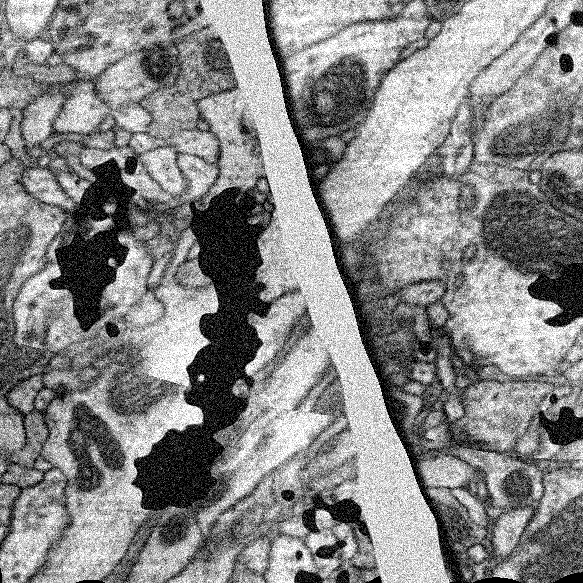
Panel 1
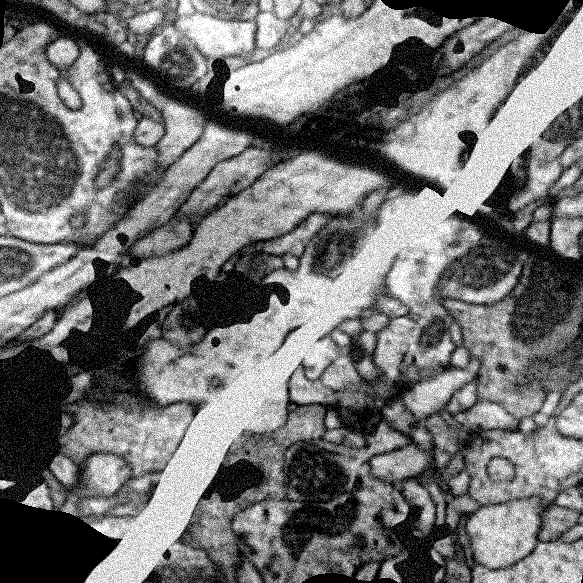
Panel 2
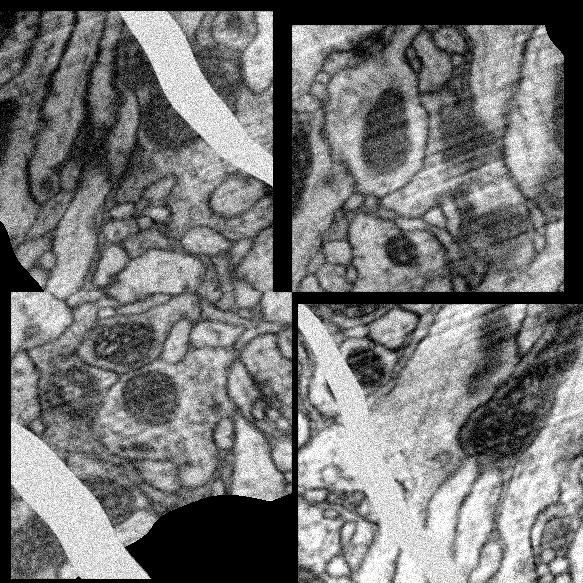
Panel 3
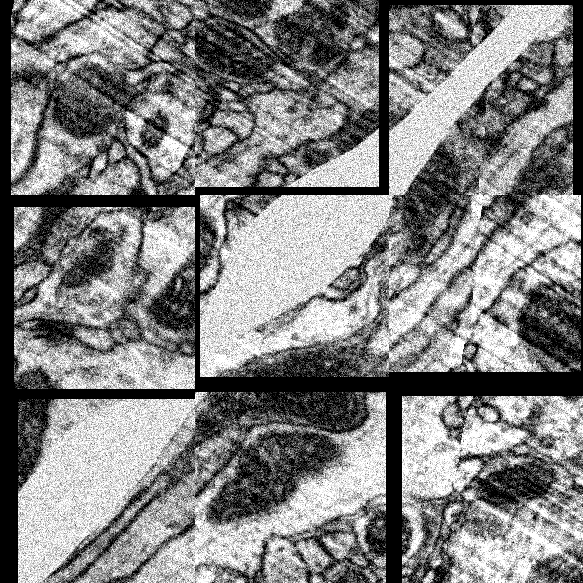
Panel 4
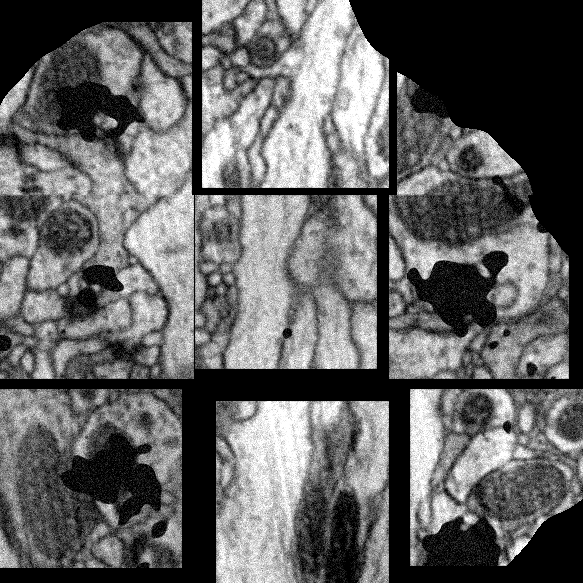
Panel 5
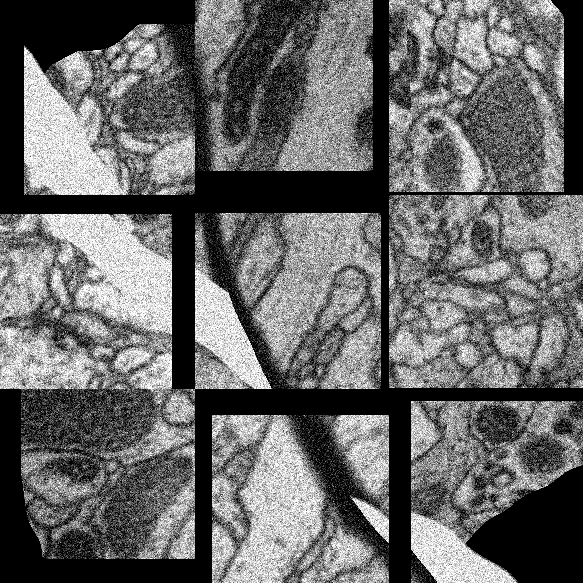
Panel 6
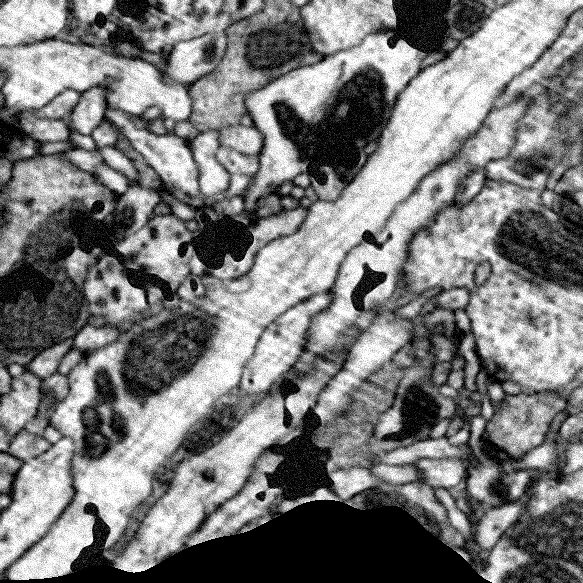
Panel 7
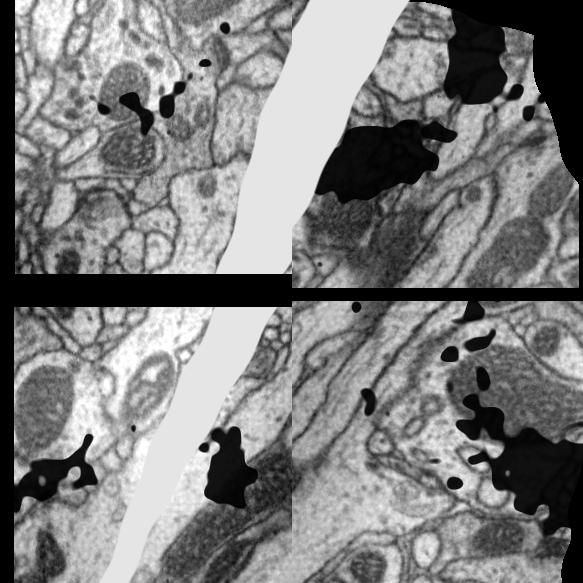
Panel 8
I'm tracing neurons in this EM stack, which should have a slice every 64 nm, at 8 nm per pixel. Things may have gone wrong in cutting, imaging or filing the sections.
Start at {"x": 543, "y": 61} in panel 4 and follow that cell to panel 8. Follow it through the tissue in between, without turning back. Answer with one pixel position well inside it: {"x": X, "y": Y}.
{"x": 402, "y": 114}

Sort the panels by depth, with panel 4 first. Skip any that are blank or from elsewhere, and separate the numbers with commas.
4, 3, 8, 2, 5, 6, 1, 7

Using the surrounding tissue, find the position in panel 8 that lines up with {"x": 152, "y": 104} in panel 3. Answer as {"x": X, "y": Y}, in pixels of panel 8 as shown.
{"x": 357, "y": 241}

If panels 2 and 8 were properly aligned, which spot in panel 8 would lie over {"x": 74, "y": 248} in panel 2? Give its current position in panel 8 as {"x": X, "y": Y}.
{"x": 433, "y": 323}

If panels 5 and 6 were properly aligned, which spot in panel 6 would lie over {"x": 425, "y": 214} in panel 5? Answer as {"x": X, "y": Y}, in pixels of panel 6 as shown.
{"x": 119, "y": 399}

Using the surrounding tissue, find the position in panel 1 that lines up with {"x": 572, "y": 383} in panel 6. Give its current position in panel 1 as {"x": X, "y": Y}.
{"x": 43, "y": 61}

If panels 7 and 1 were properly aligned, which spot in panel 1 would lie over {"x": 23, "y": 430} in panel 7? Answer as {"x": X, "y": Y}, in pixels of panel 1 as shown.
{"x": 13, "y": 463}

